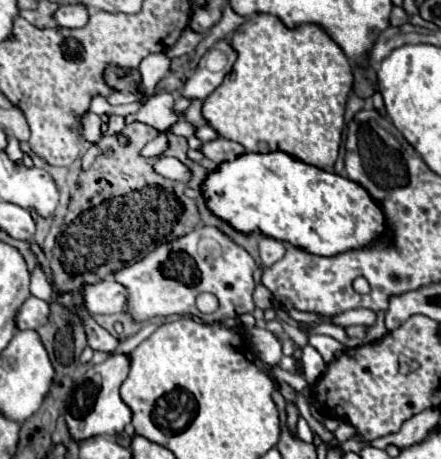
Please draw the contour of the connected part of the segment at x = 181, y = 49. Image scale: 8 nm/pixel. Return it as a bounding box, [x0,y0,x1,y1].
[165,27,205,59]

